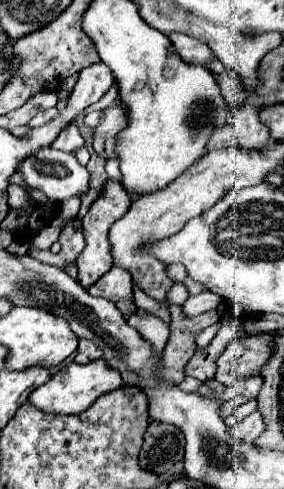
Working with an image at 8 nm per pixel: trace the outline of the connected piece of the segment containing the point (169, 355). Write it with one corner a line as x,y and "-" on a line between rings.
172,304
168,310
172,314
172,324
168,344
162,352
162,374
170,382
182,382
186,378
186,364
196,350
196,336
210,324
218,322
220,314
210,310
198,316
186,316
182,306
176,304

